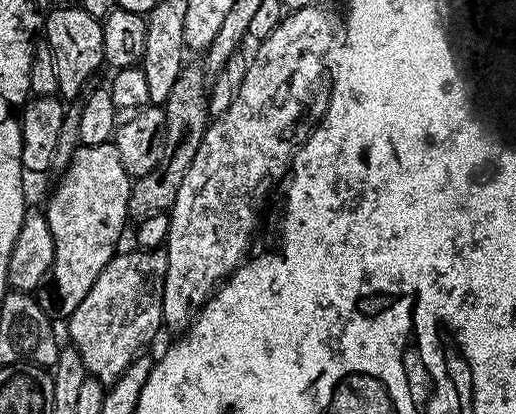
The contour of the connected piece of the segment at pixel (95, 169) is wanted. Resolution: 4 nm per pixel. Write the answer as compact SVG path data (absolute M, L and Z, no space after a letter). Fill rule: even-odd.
M112 141L77 149L71 164L60 175L57 187L44 207L45 219L55 240L55 260L51 271L51 285L40 299L50 319L68 320L91 284L99 280L99 272L118 253L117 241L129 218L129 188L131 179L119 160L119 148Z

